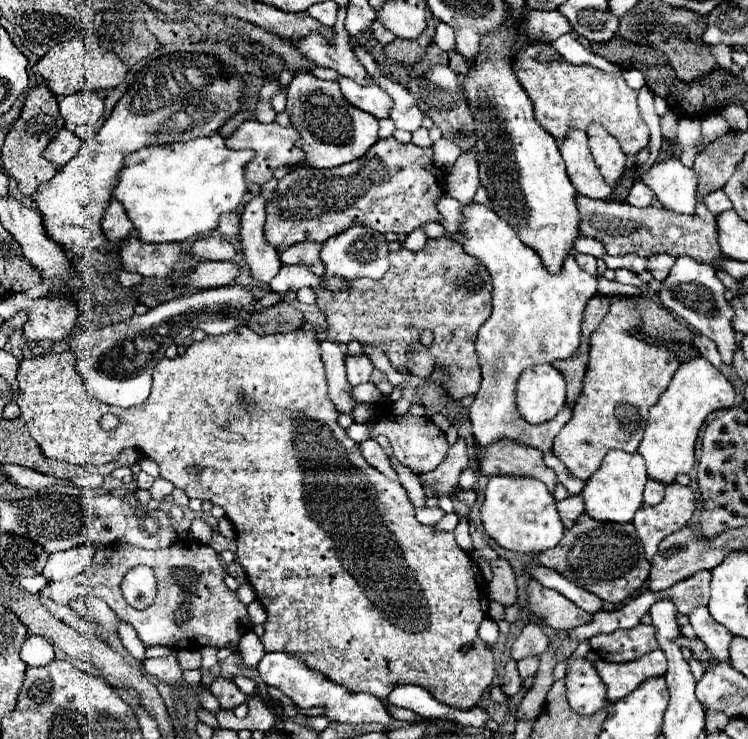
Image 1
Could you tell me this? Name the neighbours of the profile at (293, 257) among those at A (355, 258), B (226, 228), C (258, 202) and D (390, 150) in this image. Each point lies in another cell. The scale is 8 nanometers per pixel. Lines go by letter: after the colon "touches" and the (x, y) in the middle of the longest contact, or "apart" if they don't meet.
A: touches (321, 259)
B: apart
C: touches (280, 259)
D: touches (301, 242)

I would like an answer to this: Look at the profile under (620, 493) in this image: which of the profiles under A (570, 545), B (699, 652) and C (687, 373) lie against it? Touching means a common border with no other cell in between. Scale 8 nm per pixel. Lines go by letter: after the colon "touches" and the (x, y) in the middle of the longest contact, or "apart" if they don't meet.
A: touches (606, 521)
B: apart
C: touches (644, 463)

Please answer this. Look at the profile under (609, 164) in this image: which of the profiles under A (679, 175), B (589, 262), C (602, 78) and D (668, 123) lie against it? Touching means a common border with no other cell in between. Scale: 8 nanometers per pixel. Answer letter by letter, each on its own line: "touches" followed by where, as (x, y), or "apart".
A: apart
B: apart
C: touches (608, 134)
D: apart

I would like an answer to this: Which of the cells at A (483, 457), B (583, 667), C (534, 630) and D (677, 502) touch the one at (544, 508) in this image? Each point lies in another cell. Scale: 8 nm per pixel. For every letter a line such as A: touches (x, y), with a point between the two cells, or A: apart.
A: touches (524, 475)
B: apart
C: apart
D: apart

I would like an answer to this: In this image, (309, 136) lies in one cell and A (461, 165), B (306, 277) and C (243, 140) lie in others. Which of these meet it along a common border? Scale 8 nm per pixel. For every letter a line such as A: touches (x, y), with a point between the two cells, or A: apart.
A: apart
B: apart
C: touches (298, 145)

